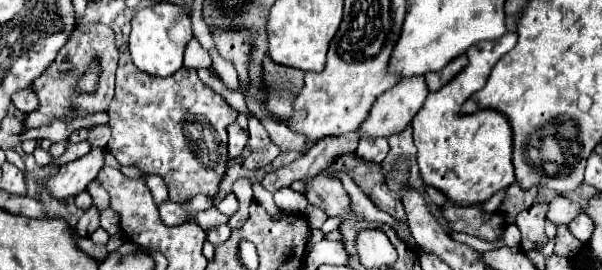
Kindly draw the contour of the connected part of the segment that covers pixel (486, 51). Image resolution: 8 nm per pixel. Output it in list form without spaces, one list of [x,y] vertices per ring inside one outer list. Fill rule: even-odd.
[[[506,33],[498,41],[484,41],[472,45],[466,51],[468,65],[442,89],[428,93],[422,109],[412,119],[420,175],[424,183],[436,187],[454,203],[484,203],[498,189],[508,187],[516,181],[512,163],[514,131],[508,117],[496,109],[480,109],[470,115],[460,113],[462,103],[486,85],[486,79],[496,61],[504,53],[514,49],[516,41],[516,33]]]

